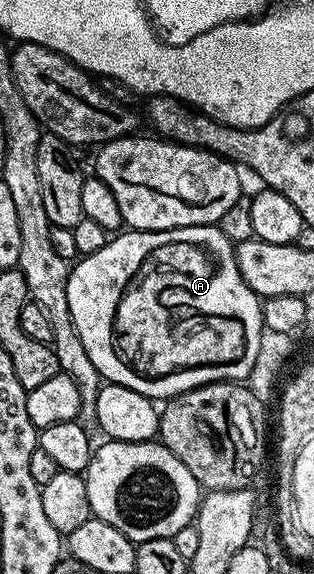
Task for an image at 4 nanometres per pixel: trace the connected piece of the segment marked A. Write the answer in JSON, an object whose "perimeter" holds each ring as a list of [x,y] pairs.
{"perimeter":[[[197,225],[168,231],[127,229],[108,238],[97,253],[82,256],[68,270],[73,325],[81,333],[81,345],[85,345],[89,361],[97,365],[106,382],[125,385],[152,401],[166,401],[210,383],[238,383],[251,374],[261,349],[263,305],[260,296],[245,285],[235,256],[236,244],[221,228]]]}

